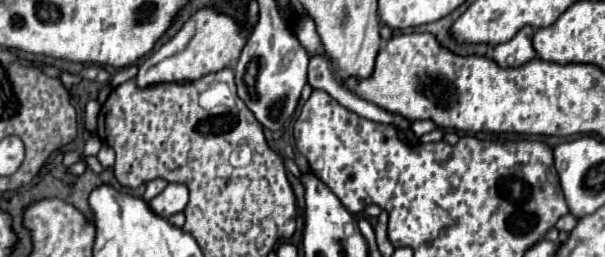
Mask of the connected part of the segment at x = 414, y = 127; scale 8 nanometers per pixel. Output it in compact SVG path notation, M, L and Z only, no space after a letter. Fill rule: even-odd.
M412 121L410 123L410 131L412 131L412 135L416 137L416 139L420 139L422 135L426 135L426 133L430 133L432 129L436 129L436 125L432 123L432 121Z

